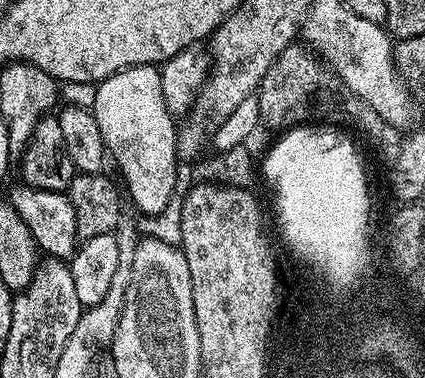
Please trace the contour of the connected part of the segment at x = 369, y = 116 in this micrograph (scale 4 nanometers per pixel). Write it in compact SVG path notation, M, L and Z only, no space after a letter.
M292 42L269 66L257 89L262 127L286 130L301 124L326 122L331 126L352 124L367 135L367 140L383 156L394 158L399 154L400 129L389 126L369 102L364 102L343 84L343 79L327 63L316 56L306 43Z

